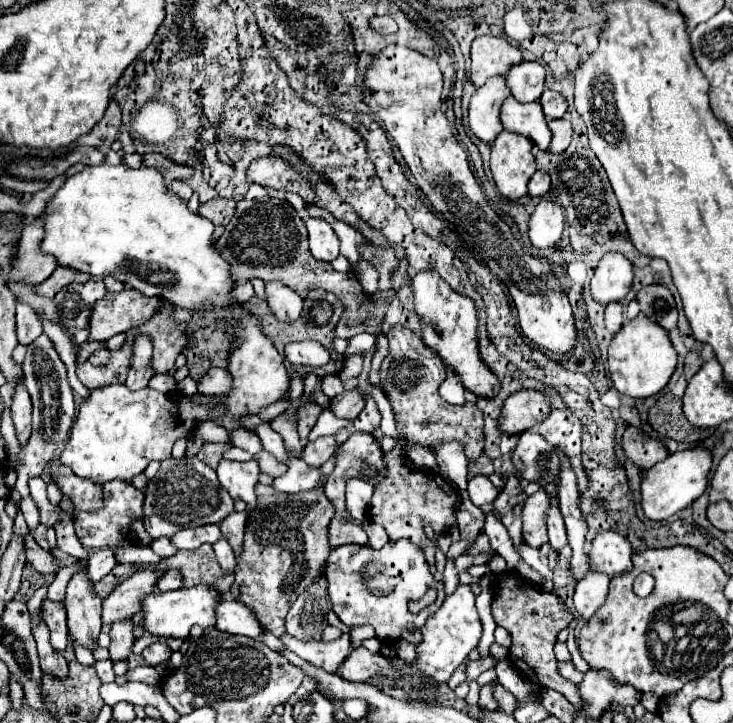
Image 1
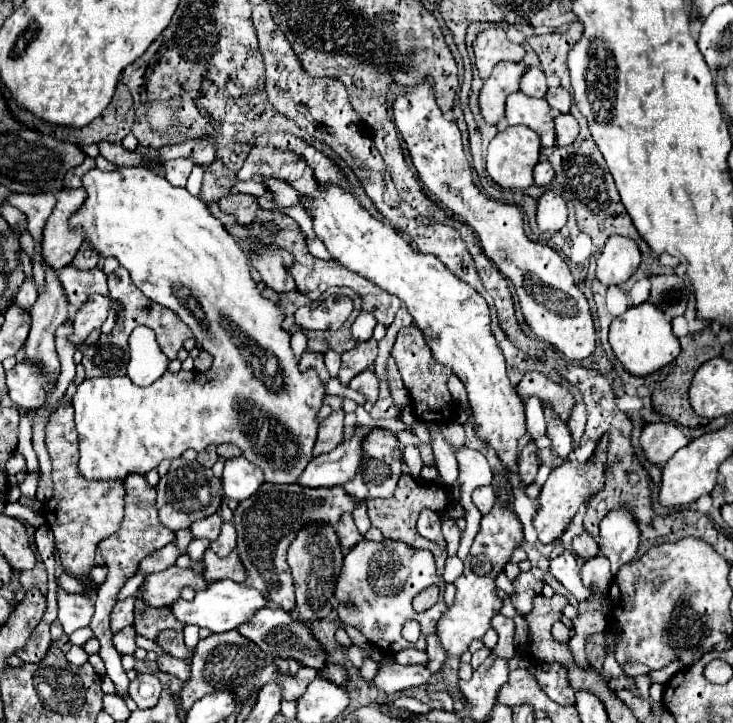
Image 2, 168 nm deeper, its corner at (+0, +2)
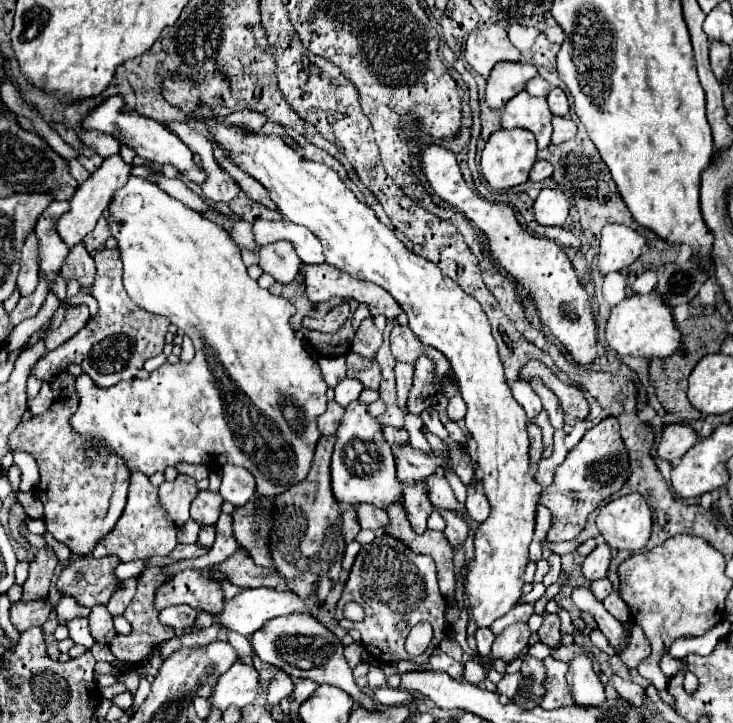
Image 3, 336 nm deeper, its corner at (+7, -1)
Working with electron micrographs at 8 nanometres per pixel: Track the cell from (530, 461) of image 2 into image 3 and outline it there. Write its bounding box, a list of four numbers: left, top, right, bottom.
[528,425,542,465]

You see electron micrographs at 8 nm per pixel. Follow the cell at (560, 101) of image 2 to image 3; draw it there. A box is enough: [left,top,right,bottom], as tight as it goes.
[548,87,570,117]

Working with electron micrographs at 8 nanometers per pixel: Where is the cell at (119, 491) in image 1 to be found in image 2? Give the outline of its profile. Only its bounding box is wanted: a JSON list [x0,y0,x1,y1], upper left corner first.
[89,474,175,698]

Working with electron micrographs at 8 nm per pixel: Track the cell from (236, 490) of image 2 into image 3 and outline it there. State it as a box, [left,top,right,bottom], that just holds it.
[220,465,256,507]

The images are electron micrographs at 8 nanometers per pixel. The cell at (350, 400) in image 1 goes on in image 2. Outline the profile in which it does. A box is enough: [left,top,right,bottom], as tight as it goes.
[349,368,379,404]

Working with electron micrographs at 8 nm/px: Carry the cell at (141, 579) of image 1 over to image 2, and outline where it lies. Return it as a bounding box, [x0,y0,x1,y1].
[141,566,207,608]

